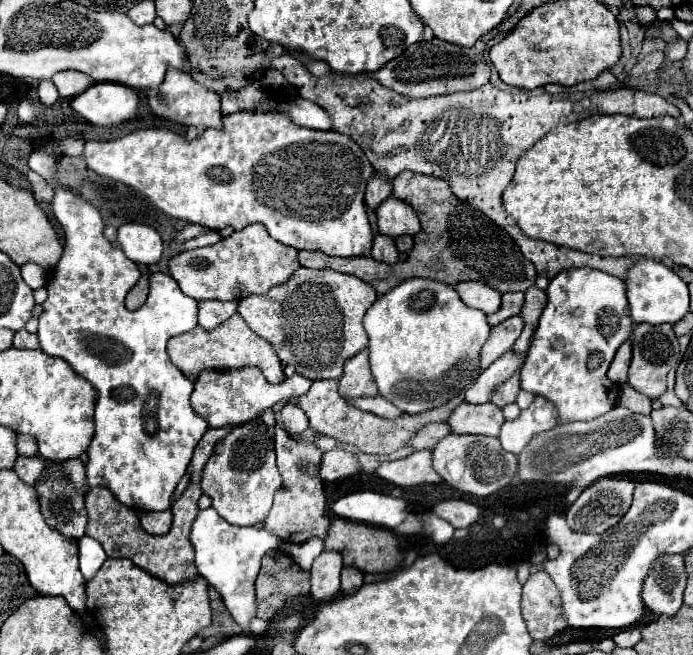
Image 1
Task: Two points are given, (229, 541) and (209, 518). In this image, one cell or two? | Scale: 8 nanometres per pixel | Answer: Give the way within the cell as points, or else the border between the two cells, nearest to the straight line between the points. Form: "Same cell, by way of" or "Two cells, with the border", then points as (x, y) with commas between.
Same cell, by way of (220, 547)

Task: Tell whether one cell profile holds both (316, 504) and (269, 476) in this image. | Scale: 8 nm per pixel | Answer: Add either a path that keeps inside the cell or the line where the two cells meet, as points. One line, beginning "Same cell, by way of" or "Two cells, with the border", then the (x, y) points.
Two cells, with the border (262, 526), (266, 521), (266, 516), (268, 516), (272, 509), (275, 493), (282, 485), (282, 475), (277, 467), (274, 450), (275, 428)

